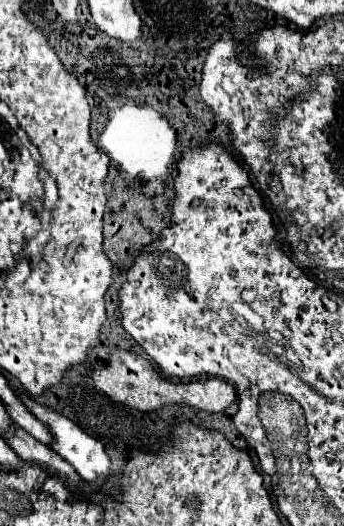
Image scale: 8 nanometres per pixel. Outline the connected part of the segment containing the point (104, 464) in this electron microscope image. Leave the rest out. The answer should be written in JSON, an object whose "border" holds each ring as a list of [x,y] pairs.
{"border":[[[18,393],[18,395],[20,395],[20,399],[24,401],[24,405],[30,407],[30,411],[32,411],[42,423],[46,423],[46,425],[52,429],[52,435],[54,435],[54,439],[56,439],[52,447],[56,449],[58,455],[62,455],[62,457],[76,469],[76,473],[78,473],[86,483],[92,483],[94,479],[100,479],[100,477],[108,477],[108,475],[110,475],[110,457],[108,457],[108,453],[106,453],[106,449],[104,449],[104,445],[102,445],[100,441],[96,441],[96,439],[92,439],[90,435],[86,435],[76,423],[72,423],[70,419],[62,417],[60,413],[56,413],[56,411],[44,407],[44,405],[38,405],[36,401],[32,401],[30,397],[26,397],[26,395],[22,395],[22,393]]]}

